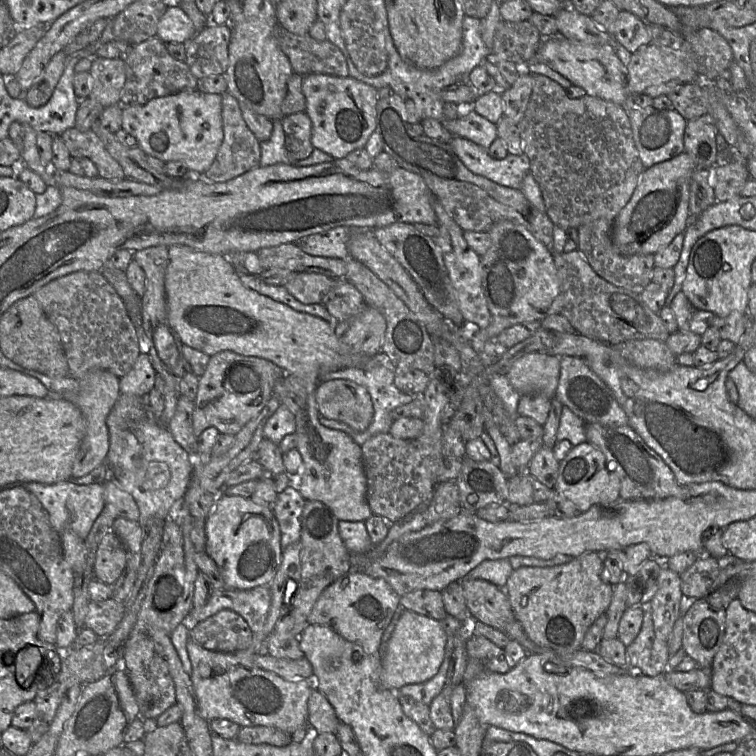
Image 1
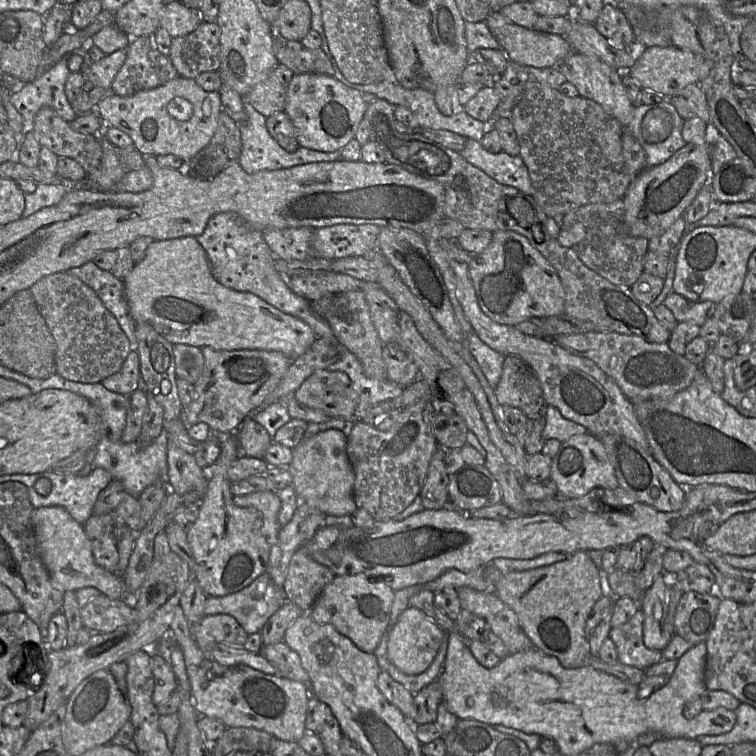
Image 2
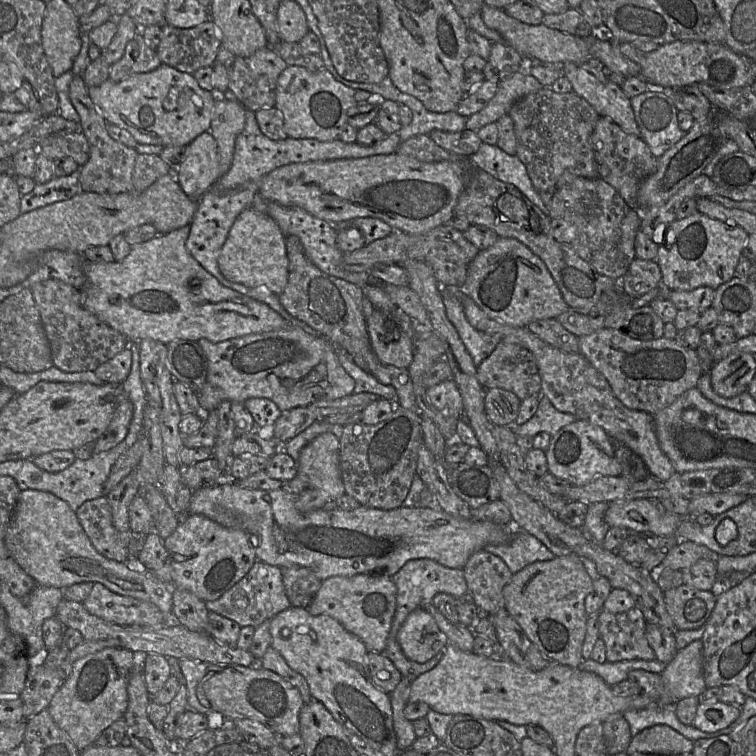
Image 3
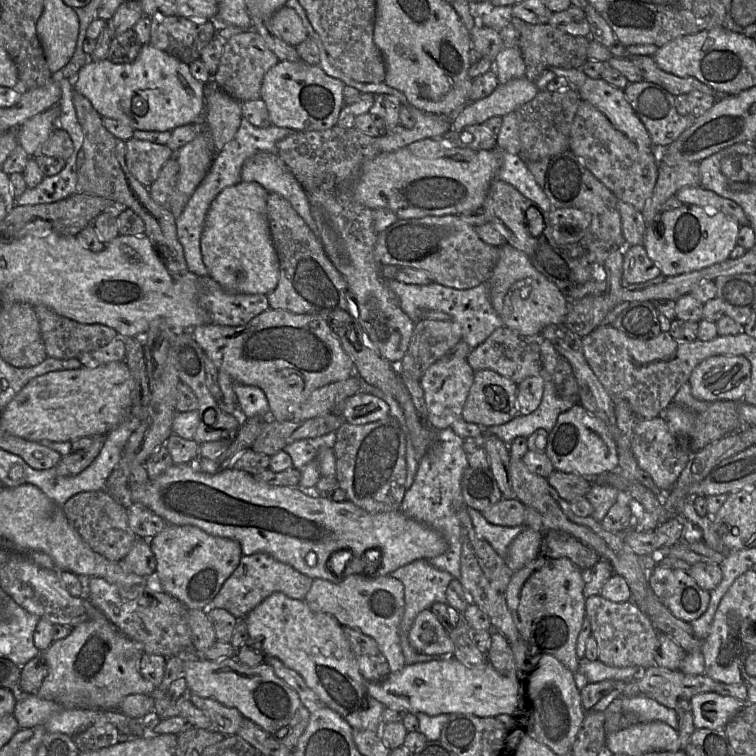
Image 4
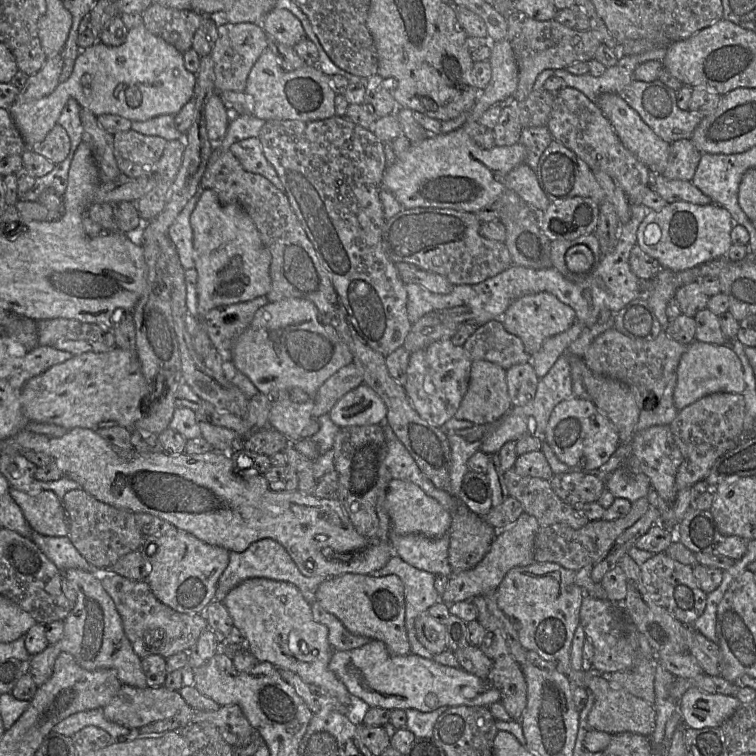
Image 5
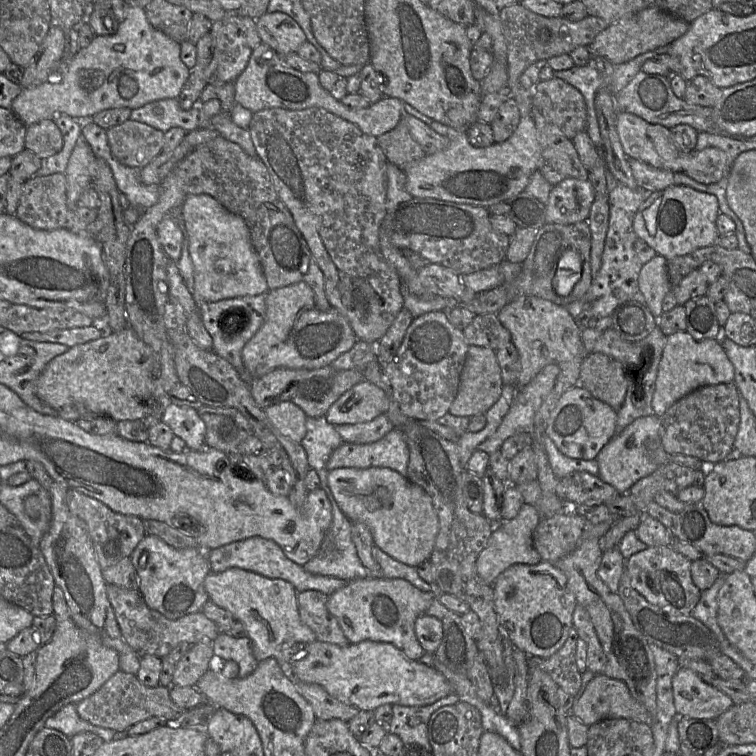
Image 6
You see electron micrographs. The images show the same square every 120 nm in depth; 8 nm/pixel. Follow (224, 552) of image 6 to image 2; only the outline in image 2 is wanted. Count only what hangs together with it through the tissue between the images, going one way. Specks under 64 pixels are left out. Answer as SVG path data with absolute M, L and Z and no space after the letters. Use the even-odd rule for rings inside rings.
M265 572L237 592L222 597L209 596L204 616L227 614L234 617L248 635L260 633L267 620L285 601L282 589Z

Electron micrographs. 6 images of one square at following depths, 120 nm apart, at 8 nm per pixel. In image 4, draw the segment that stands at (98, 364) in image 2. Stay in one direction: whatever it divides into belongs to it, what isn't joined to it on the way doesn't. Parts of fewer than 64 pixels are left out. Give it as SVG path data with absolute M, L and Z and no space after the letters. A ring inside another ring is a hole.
M34 306L48 357L72 359L113 341L118 333L102 324L82 324L44 306Z

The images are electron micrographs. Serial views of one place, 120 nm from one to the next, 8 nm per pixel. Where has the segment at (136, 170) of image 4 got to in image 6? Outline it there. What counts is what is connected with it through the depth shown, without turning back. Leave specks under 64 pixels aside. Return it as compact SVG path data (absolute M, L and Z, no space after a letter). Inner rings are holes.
M128 119L106 131L111 152L123 165L143 168L162 152L164 133L148 124Z

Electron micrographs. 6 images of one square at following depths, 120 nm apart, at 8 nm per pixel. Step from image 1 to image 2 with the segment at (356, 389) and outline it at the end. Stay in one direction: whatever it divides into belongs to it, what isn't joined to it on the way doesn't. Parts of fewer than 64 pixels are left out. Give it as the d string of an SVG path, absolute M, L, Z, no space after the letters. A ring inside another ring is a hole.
M316 370L294 393L303 405L323 411L329 418L353 421L360 398L347 374Z

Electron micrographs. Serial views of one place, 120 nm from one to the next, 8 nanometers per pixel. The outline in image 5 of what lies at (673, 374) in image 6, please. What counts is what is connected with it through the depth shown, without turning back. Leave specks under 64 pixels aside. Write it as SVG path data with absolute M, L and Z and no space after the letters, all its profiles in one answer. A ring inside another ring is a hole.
M694 340L687 345L676 374L673 400L678 410L709 394L718 392L742 394L745 389L741 360L729 344L715 345Z

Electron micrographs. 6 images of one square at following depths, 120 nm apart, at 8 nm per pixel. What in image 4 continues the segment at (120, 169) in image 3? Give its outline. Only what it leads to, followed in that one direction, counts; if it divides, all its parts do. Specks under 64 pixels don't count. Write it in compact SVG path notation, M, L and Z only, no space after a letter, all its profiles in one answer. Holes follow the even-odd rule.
M73 89L73 103L78 121L84 133L84 163L78 170L77 192L97 195L112 200L120 207L136 212L144 221L145 236L149 238L164 264L168 261L179 263L179 269L189 271L184 250L177 237L175 216L171 210L153 200L148 188L141 184L129 171L126 164L126 143L110 133L102 122L102 116L91 102Z

